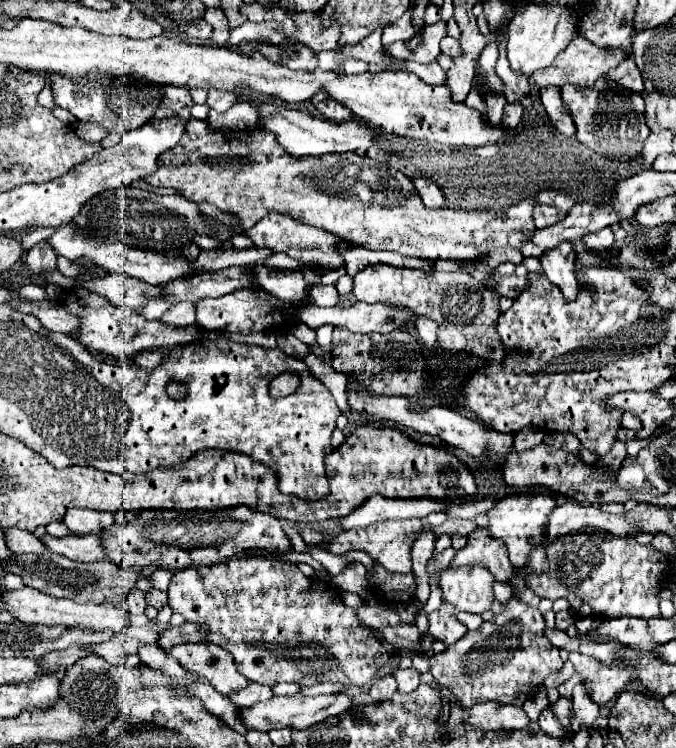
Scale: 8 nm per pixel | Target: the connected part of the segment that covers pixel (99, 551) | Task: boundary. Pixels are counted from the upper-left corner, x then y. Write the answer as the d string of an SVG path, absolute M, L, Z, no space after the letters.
M86 534L86 536L66 536L66 538L52 538L44 536L42 542L56 554L62 554L66 558L78 560L78 562L100 562L106 560L104 556L104 546L100 544L98 534Z

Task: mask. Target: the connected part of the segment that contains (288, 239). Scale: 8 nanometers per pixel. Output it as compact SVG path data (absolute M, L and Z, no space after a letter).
M268 214L254 228L250 228L246 234L254 240L254 244L258 248L270 248L274 252L284 252L290 258L302 260L310 266L318 266L324 270L338 270L338 268L346 266L346 260L340 252L340 242L344 242L342 238L338 238L330 232L324 232L322 228L304 226L300 222L294 222L290 216L284 216L284 214Z

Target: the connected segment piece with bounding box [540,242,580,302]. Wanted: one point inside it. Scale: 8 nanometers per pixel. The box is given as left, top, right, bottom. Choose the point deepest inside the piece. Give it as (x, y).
(558, 263)

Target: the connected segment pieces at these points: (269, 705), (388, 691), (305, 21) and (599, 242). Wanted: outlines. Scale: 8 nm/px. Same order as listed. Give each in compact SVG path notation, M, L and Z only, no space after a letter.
M294 694L294 696L274 696L272 700L266 702L256 702L252 706L240 706L238 708L238 718L246 730L260 730L260 732L270 732L278 728L292 728L292 730L304 730L320 720L326 720L330 716L338 716L346 710L352 708L352 698L346 694L338 696L316 696L308 698L304 694Z
M386 674L386 676L378 678L378 680L372 684L372 688L370 688L370 696L372 696L374 700L378 700L378 702L388 700L388 698L392 696L392 692L396 692L396 680L394 680L392 674Z
M304 12L304 14L296 14L292 16L298 30L294 34L294 38L312 48L314 52L320 52L320 50L334 50L336 44L338 44L338 38L340 38L340 30L336 30L336 24L328 30L322 28L322 18L320 14L316 12Z
M604 228L604 230L596 232L596 234L588 234L588 236L584 236L582 242L588 244L590 248L596 248L596 250L612 250L612 248L616 246L614 236L610 234L608 228Z

